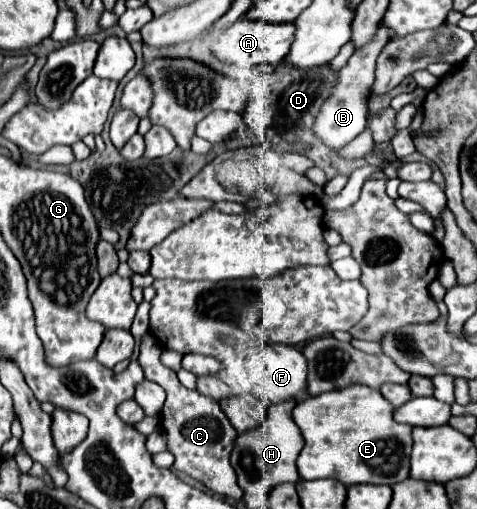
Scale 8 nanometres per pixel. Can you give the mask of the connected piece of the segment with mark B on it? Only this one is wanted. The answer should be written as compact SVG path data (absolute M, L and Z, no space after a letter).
M380 21L378 23L378 33L370 41L370 45L364 45L364 47L356 49L354 55L350 57L350 61L338 71L338 85L334 85L334 93L332 93L330 101L326 101L326 105L322 105L320 115L314 123L316 137L320 137L330 149L336 149L336 151L342 149L344 145L348 145L356 135L360 135L366 129L368 107L366 107L364 99L368 97L370 85L374 83L376 57L380 55L380 51L386 47L386 43L392 37L394 37L394 31L384 21Z

